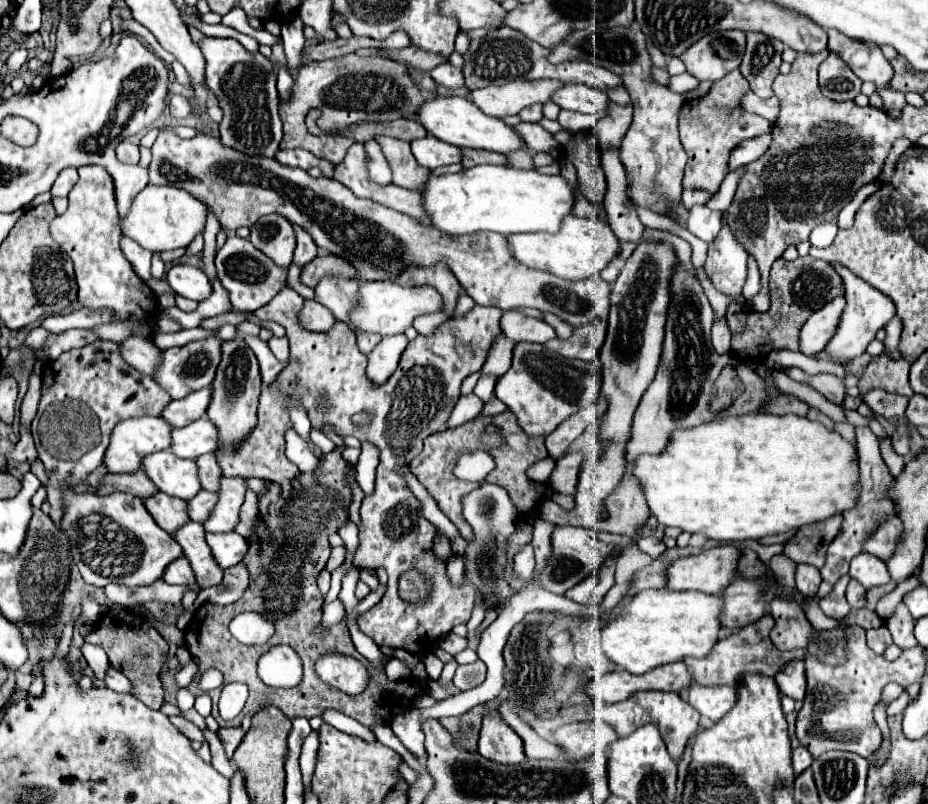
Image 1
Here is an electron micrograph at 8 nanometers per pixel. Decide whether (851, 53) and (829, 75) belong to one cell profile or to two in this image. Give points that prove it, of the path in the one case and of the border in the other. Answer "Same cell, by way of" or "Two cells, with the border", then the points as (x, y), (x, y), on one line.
Two cells, with the border (829, 52), (836, 52), (839, 58), (842, 58), (848, 64), (854, 75), (863, 82)

